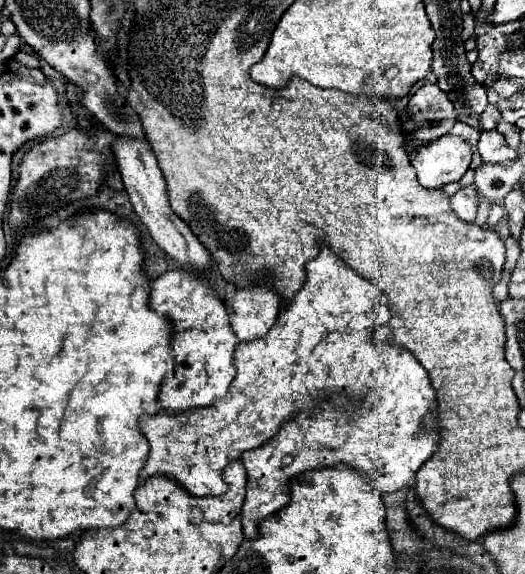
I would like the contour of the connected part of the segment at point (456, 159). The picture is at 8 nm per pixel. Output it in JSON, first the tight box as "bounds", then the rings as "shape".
{"bounds":[411,135,471,189],"shape":[[[445,135],[441,141],[411,153],[411,163],[425,189],[443,189],[465,175],[471,163],[471,147],[461,137]]]}

